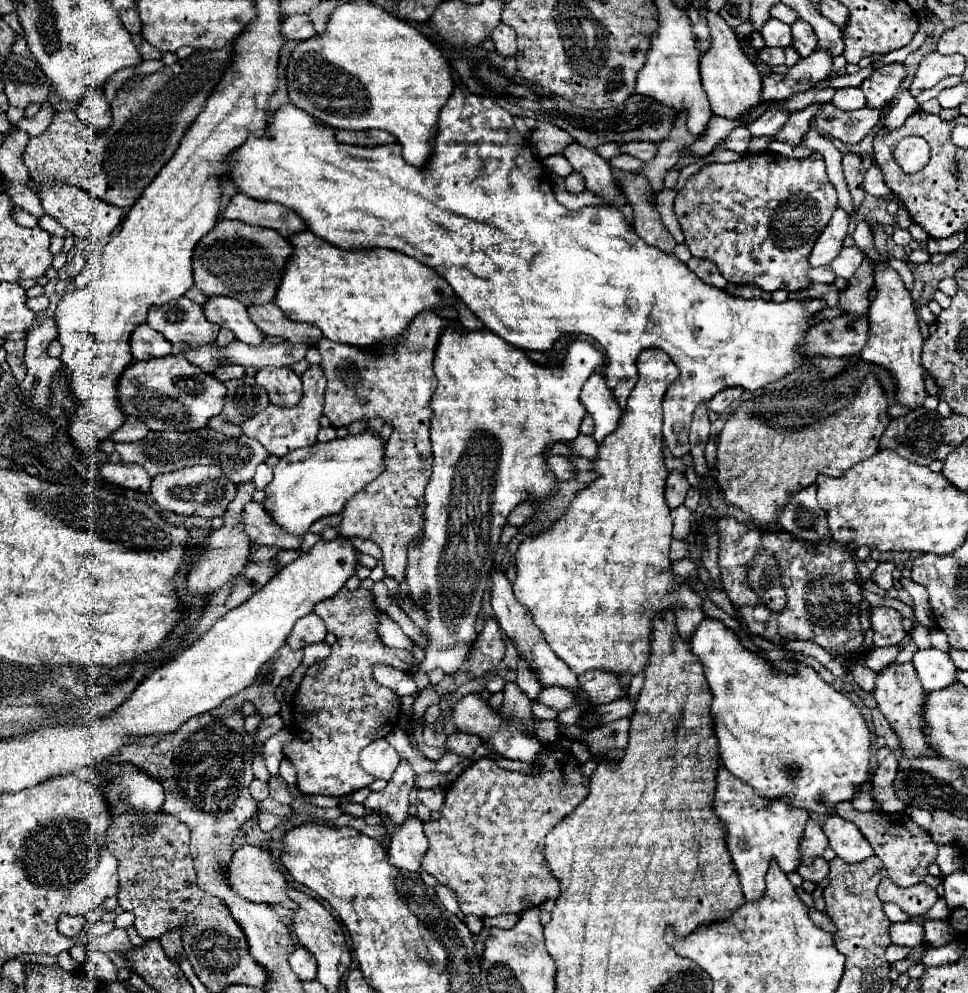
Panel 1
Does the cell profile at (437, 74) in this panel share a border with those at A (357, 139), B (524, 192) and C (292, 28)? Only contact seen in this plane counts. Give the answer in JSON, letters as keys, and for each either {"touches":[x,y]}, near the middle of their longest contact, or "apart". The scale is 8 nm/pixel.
{"A":{"touches":[369,129]},"B":{"touches":[433,136]},"C":{"touches":[309,37]}}

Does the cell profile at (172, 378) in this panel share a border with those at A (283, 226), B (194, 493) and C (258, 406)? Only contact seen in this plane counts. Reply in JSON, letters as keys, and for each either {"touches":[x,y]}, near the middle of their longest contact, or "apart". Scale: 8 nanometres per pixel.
{"A":"apart","B":"apart","C":{"touches":[222,406]}}

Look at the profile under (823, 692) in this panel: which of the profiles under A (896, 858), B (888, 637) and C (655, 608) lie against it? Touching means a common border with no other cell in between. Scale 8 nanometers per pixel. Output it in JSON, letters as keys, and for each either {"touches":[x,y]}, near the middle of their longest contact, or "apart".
{"A":{"touches":[838,802]},"B":"apart","C":{"touches":[696,628]}}

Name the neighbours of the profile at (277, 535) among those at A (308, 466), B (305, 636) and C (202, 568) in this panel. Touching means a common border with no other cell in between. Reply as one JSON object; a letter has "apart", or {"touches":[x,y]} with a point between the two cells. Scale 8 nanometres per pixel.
{"A":{"touches":[276,523]},"B":"apart","C":{"touches":[243,523]}}

